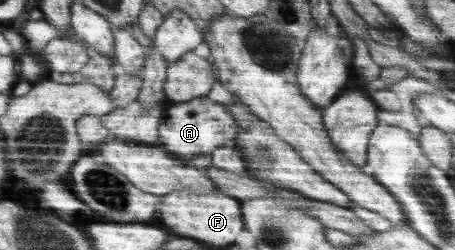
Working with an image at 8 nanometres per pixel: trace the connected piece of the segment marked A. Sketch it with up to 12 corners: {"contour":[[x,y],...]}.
{"contour":[[207,96],[169,104],[158,145],[186,163],[230,144],[231,113]]}

